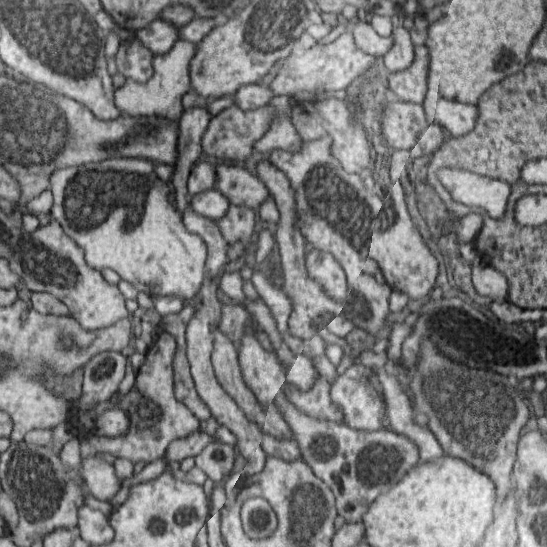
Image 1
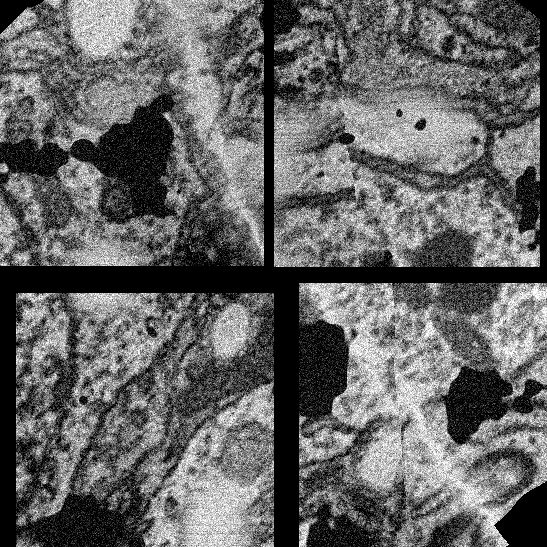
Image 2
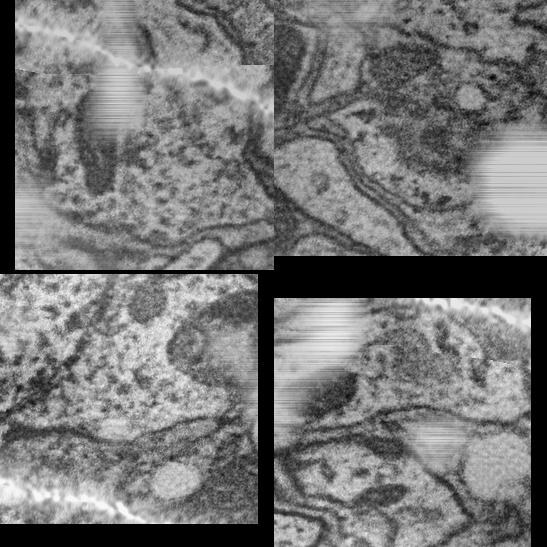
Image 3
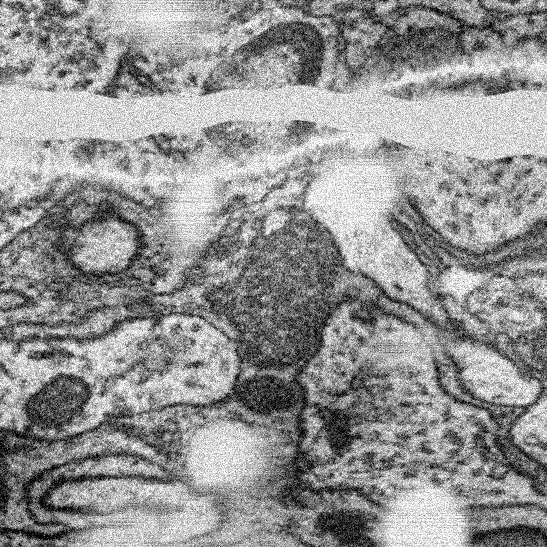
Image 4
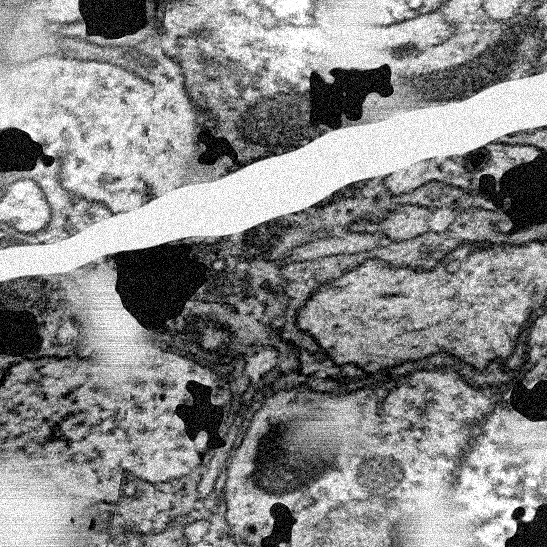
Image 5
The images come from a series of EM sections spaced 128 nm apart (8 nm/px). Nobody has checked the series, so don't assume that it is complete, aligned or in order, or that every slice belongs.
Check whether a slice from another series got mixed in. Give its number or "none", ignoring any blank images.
1

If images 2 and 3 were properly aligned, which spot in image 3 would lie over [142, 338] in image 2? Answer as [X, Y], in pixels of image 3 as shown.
[113, 419]

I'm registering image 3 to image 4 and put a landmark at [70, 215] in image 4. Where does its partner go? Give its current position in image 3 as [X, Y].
[22, 441]

